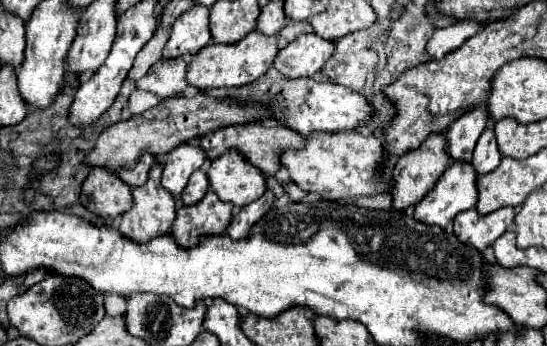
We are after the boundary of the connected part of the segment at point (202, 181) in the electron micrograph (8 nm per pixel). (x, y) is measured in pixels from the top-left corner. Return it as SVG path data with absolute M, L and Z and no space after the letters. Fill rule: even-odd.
M194 171L186 189L184 189L184 195L182 195L182 201L186 205L196 205L198 201L202 201L202 197L206 195L210 187L206 187L206 173L204 171Z

